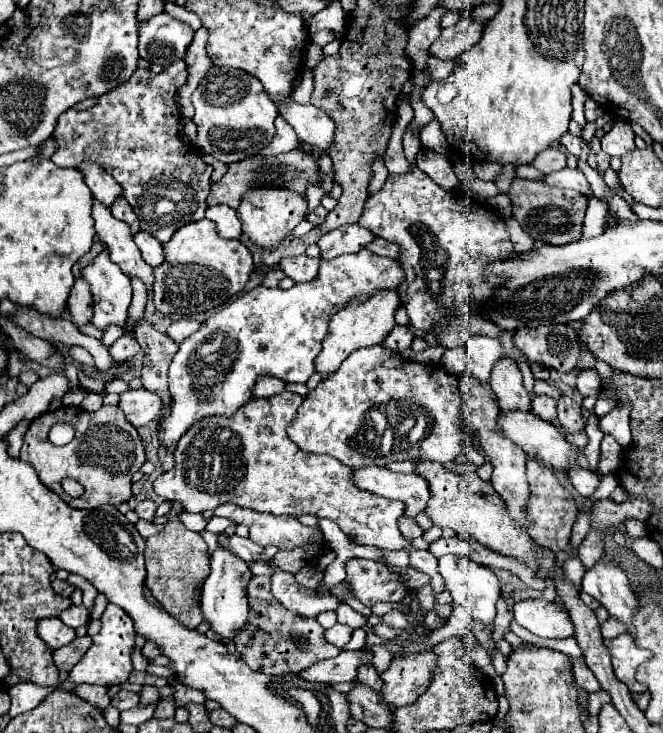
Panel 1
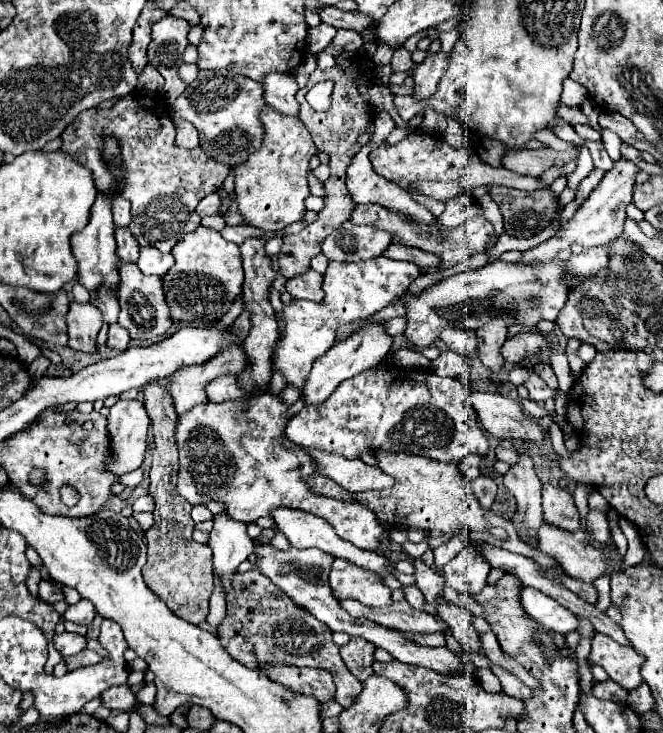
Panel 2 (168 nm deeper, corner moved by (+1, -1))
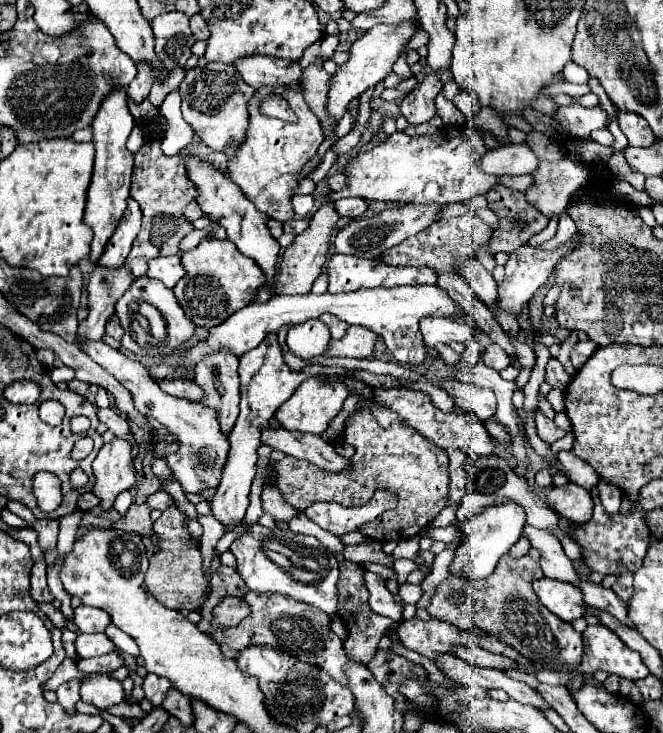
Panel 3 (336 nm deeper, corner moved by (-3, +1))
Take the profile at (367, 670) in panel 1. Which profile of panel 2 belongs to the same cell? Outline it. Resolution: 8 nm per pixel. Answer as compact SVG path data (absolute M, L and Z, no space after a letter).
M351 639L347 645L341 647L341 657L347 665L347 669L359 679L359 681L365 681L367 677L373 675L373 643L365 641L365 639Z

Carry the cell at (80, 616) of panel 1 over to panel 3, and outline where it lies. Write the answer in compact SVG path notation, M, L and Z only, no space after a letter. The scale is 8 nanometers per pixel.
M79 605L73 613L73 621L81 633L101 633L111 623L111 617L97 607Z

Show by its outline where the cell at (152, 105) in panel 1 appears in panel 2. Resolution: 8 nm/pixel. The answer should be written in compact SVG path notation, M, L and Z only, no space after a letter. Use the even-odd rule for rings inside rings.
M133 95L123 97L111 109L89 109L77 117L77 123L65 129L63 151L69 153L75 161L89 167L95 175L97 189L111 187L111 181L125 177L121 195L131 201L133 227L131 233L137 239L139 247L157 247L161 253L169 253L173 245L199 227L201 217L195 213L197 203L223 187L225 177L231 167L217 163L207 157L202 146L195 149L181 149L175 145L175 125L171 121L169 109L163 103L161 95ZM105 135L119 139L123 149L123 165L113 167L105 163L101 155Z

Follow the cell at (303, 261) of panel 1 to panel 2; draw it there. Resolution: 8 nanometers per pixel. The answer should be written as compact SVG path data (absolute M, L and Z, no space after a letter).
M309 269L305 275L299 275L297 279L287 281L287 293L293 299L305 299L305 301L321 303L325 297L321 283L323 283L323 277L317 271Z

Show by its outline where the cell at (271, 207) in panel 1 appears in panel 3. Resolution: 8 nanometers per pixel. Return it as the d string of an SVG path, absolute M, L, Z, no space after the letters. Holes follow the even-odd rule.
M261 87L251 97L247 109L249 109L249 133L245 143L235 153L235 157L229 157L231 179L241 187L245 197L249 197L249 201L257 205L261 213L279 223L287 223L295 215L291 199L295 197L295 189L299 189L299 183L303 179L301 173L305 165L311 161L311 157L317 153L317 147L323 143L323 131L319 127L317 117L305 103L301 87ZM273 93L289 101L289 107L297 115L297 123L271 119L259 113L259 103L263 101L263 97Z

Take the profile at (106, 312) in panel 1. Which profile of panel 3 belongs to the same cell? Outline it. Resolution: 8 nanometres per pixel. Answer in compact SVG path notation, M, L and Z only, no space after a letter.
M115 87L101 103L99 113L93 119L93 145L95 145L95 169L93 179L89 185L87 195L87 209L85 209L85 225L93 231L91 241L91 253L89 261L97 265L101 259L101 253L105 251L105 243L113 235L113 229L117 229L121 215L127 205L129 187L131 187L131 173L133 173L133 153L125 147L131 131L135 127L135 119L127 109L127 91L125 87Z

